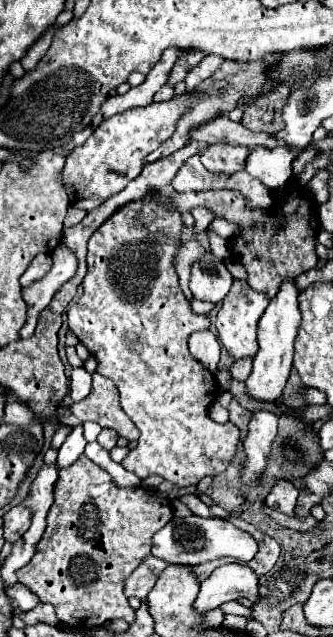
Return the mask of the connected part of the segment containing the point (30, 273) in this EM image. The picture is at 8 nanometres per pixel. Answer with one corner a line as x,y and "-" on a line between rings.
39,254
39,258
33,260
31,266
25,270
25,274
21,276
21,290
25,290
35,280
41,280
49,270
51,270
51,256
49,254

